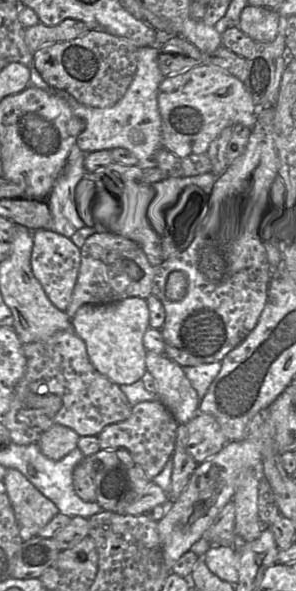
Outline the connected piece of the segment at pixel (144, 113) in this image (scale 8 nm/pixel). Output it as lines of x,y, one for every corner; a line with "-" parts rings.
138,47
137,68
124,96
113,106
106,108
89,107
79,103
65,90
46,83
35,66
30,66
30,84
66,100
73,113
85,122
84,130
76,140
76,147
85,153
98,150
124,148
137,158
137,170
141,175
154,173
154,155
162,147
162,121
158,110
158,87
163,80
158,66
157,47

